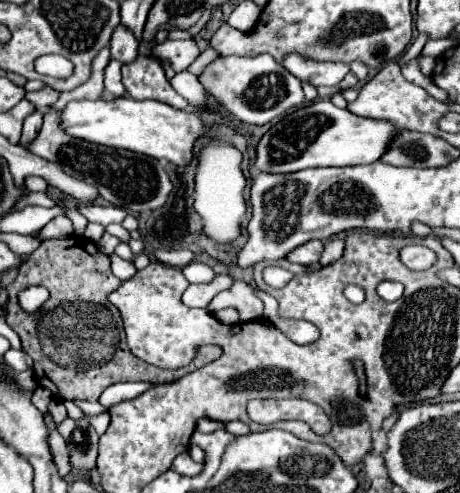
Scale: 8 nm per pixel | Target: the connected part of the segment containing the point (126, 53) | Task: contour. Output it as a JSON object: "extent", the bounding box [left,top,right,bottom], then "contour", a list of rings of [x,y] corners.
{"extent":[109,24,139,64],"contour":[[[119,24],[119,26],[113,30],[109,48],[111,48],[111,58],[119,60],[121,64],[127,64],[127,62],[135,60],[139,42],[135,40],[135,36],[133,36],[133,32],[131,32],[129,28],[125,28],[123,24]]]}

